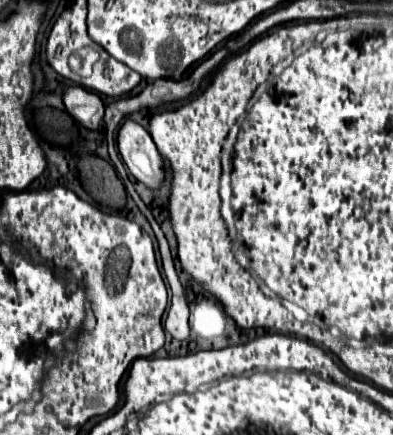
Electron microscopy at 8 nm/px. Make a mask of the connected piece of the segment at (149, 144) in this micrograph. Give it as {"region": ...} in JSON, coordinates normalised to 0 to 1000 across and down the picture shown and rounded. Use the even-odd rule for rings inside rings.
{"region":[[[316,276],[300,299],[300,345],[346,414],[366,418],[377,432],[407,428],[417,409],[412,368],[372,294],[341,276]]]}

